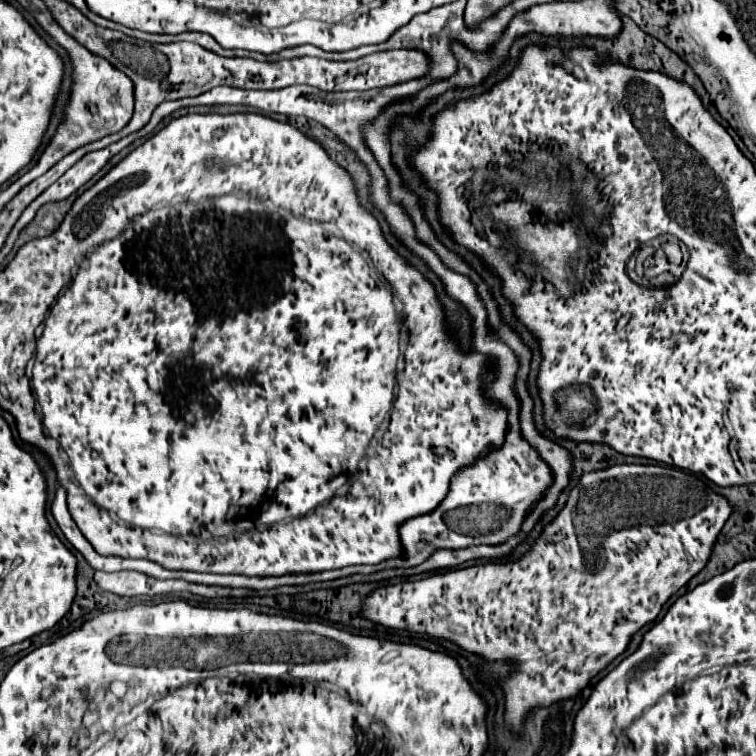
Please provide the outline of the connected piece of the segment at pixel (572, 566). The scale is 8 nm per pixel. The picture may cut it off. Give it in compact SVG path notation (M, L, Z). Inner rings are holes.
M617 464L611 466L607 470L599 470L599 472L591 472L591 474L583 474L579 484L577 484L577 504L575 508L563 508L559 512L559 516L545 528L541 540L539 540L539 548L551 548L547 552L531 552L525 558L517 560L517 562L507 562L507 564L479 564L479 566L471 566L471 568L457 568L457 570L447 570L441 574L433 574L429 578L417 580L417 582L405 582L405 584L393 584L393 586L385 586L385 588L377 588L365 602L363 606L363 616L395 628L395 630L411 630L411 632L427 632L431 636L439 636L439 638L447 638L455 644L459 644L465 650L483 654L487 661L511 661L514 664L514 671L502 683L505 694L505 722L509 729L517 734L523 730L523 722L527 713L535 708L535 706L547 706L551 702L563 700L563 698L573 698L577 692L581 692L589 680L603 670L615 656L619 656L631 636L643 628L647 622L653 622L659 612L661 606L669 600L671 594L675 594L681 586L685 586L697 572L703 570L703 566L707 564L709 556L711 556L711 548L721 532L721 528L725 526L725 522L729 520L729 516L733 514L733 504L725 498L719 496L717 492L711 490L711 486L707 482L703 482L697 474L679 470L679 468L667 468L667 466L657 466L657 464ZM435 604L445 606L449 616L439 616L435 614Z

